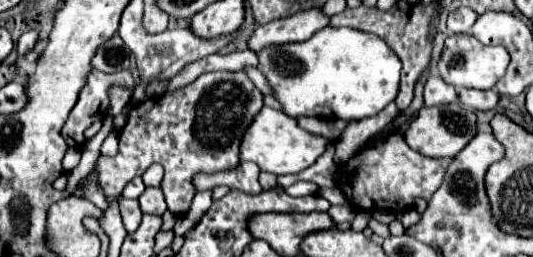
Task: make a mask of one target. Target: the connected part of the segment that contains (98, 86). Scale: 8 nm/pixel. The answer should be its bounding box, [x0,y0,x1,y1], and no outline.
[62,69,136,149]

